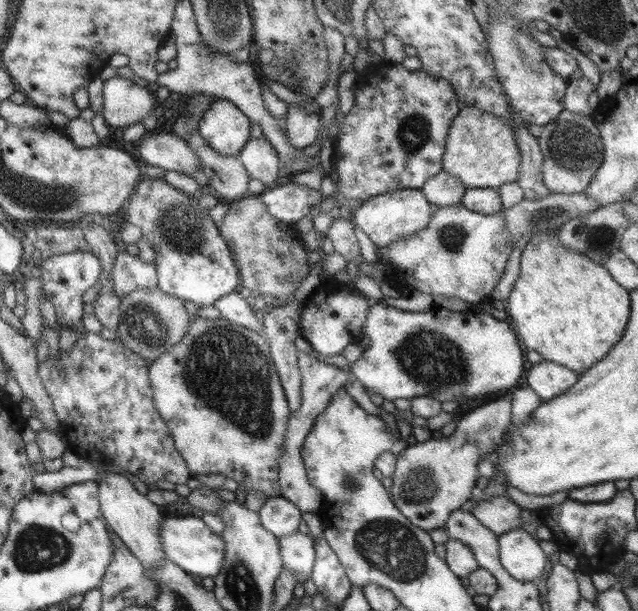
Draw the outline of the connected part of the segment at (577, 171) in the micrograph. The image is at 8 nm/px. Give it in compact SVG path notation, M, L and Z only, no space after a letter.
M563 109L559 116L543 126L538 141L544 156L542 173L550 192L575 194L588 188L604 161L604 144L598 123L593 116Z

